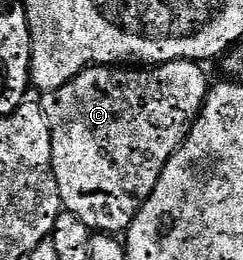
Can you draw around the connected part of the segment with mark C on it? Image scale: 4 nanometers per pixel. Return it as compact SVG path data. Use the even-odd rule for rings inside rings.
M175 60L169 64L157 64L152 67L144 66L93 66L83 68L78 75L70 78L66 86L58 86L58 90L45 92L42 96L42 107L46 118L50 122L52 131L52 169L54 178L58 182L58 194L63 211L74 214L86 222L86 226L96 232L110 232L113 234L127 233L129 226L134 222L138 210L150 198L154 186L158 186L160 171L170 162L172 155L180 148L180 143L188 137L188 131L192 123L200 115L200 107L208 97L210 80L204 77L204 72L199 63L195 60Z

